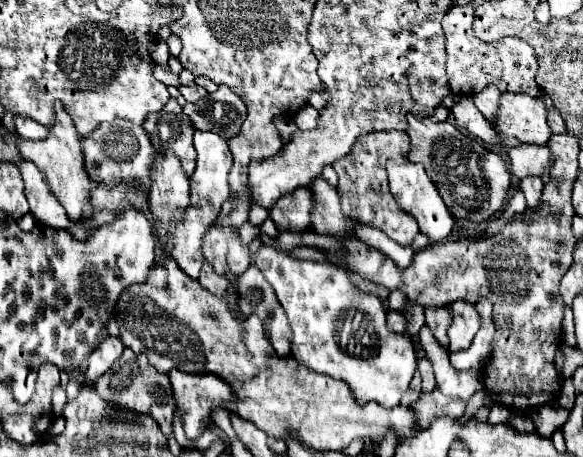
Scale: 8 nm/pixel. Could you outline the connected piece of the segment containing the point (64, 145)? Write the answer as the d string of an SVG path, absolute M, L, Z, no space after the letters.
M55 101L55 121L49 127L49 135L41 141L31 141L31 139L19 139L19 153L23 153L25 161L31 161L37 165L37 169L43 173L51 193L57 197L57 201L65 207L67 217L71 221L79 221L83 217L83 211L87 209L89 203L89 175L83 165L83 151L79 143L79 133L75 131L75 125L71 117L65 113L63 105Z

